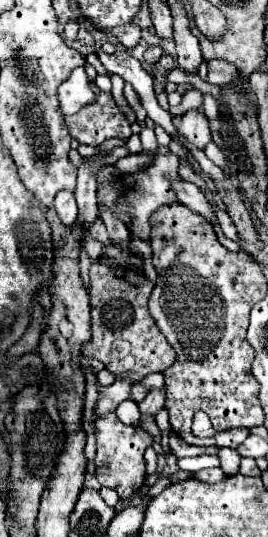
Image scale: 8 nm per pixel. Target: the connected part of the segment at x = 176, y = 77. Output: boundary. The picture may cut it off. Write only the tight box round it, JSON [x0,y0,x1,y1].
[167,68,222,100]

